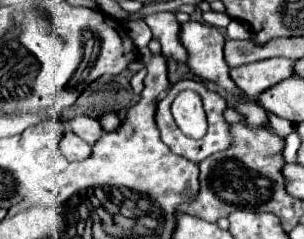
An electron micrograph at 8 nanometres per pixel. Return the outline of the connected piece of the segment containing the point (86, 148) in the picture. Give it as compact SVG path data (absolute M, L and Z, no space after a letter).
M66 129L66 137L60 141L60 151L68 161L84 161L92 153L92 145L82 141L78 135L74 135L70 129Z

